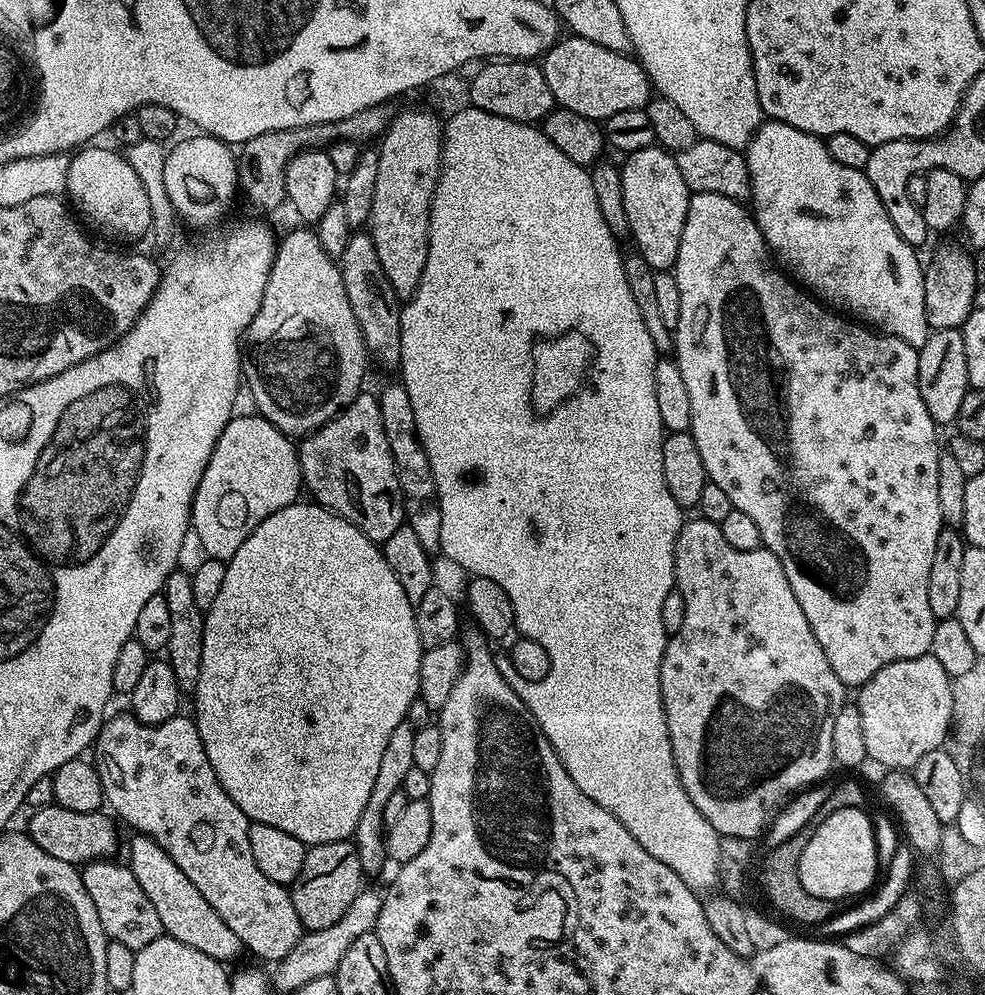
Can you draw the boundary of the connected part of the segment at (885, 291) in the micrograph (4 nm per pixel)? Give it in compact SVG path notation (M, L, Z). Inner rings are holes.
M765 119L761 123L760 129L752 135L752 140L748 143L747 149L744 152L744 160L748 164L750 186L752 187L750 211L755 216L756 224L762 230L764 241L768 243L769 249L774 253L775 259L805 289L815 293L829 309L839 310L841 313L851 317L853 321L859 322L873 330L879 330L883 335L898 338L902 342L909 344L912 348L917 350L921 348L927 342L930 335L928 319L926 318L926 302L924 301L924 268L922 267L922 260L920 264L919 258L916 257L917 249L905 242L902 234L898 234L898 230L894 230L894 222L890 222L890 214L886 214L886 210L882 206L882 202L878 198L874 186L870 186L870 178L867 174L859 168L842 166L842 162L834 162L834 158L830 158L830 150L827 143L821 137L811 136L802 130L794 130L794 126L786 126L786 122L778 122L777 120L770 119Z

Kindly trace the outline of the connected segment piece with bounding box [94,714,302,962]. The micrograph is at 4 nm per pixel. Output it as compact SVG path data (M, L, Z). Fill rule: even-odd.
M131 714L111 716L105 719L96 735L94 745L94 763L107 807L117 817L121 816L133 829L133 833L148 836L198 886L198 894L210 902L210 906L238 934L245 949L264 960L275 962L286 958L290 950L300 941L302 929L300 919L294 910L292 893L285 885L270 882L262 870L258 870L258 862L254 862L254 854L250 850L250 821L242 810L226 794L222 782L218 782L218 774L214 774L214 766L210 766L210 758L206 758L206 746L202 746L202 738L198 734L198 726L191 715L177 714L161 724L143 724Z

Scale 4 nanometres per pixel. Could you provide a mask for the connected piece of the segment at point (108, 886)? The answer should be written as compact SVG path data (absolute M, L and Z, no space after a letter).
M112 858L91 860L89 864L83 865L80 877L86 886L86 894L90 894L94 902L94 910L98 910L102 930L109 940L122 942L122 946L130 946L132 952L138 953L164 935L164 927L150 898L146 898L142 886L138 886L138 878L134 878L127 863L116 862Z

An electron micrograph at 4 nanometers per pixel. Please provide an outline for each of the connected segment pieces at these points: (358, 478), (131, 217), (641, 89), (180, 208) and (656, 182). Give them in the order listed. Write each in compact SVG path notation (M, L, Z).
M361 394L356 397L352 403L336 415L332 420L326 421L321 428L315 432L308 433L299 441L298 451L300 454L300 475L302 484L305 489L312 491L311 499L315 503L320 504L323 508L329 508L331 512L337 512L342 518L346 518L354 526L358 526L358 530L362 530L362 534L366 534L370 539L377 542L383 542L390 538L390 534L394 534L394 530L398 530L405 523L404 518L404 503L402 502L402 490L398 486L398 474L394 470L394 458L390 454L390 442L386 442L386 430L382 430L382 410L380 409L380 401L375 395L367 396Z
M96 146L81 147L69 159L66 196L71 207L82 220L84 215L83 223L93 233L101 232L112 240L140 240L144 235L149 235L152 226L150 198L146 198L142 178L134 174L134 166L130 166L127 155L119 151L111 152L108 148L92 147Z
M568 34L557 39L544 53L542 67L546 86L550 86L550 94L554 94L557 105L597 122L606 121L621 110L647 109L648 101L654 96L652 81L639 60L606 50L606 46L598 46L581 36Z
M207 134L195 135L189 140L177 139L171 145L173 148L167 149L166 194L170 194L170 202L183 223L185 220L188 224L212 224L238 196L237 157L223 140Z
M653 146L637 152L627 153L625 164L622 164L622 202L626 202L626 218L628 219L628 236L633 240L635 251L640 253L657 272L675 269L678 258L678 246L682 242L682 226L686 226L686 210L690 195L686 186L686 178L682 178L682 170L678 170L675 155L667 148Z

